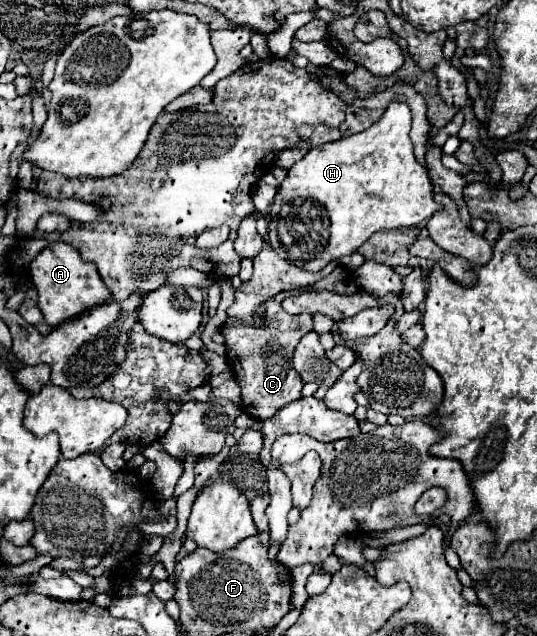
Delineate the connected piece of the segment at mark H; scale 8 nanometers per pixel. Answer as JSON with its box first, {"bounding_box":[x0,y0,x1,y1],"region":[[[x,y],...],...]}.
{"bounding_box":[267,102,439,272],"region":[[[393,102],[385,110],[383,118],[379,118],[367,130],[347,138],[339,138],[337,142],[327,142],[319,148],[311,148],[305,158],[289,170],[269,208],[267,242],[277,250],[277,254],[299,268],[317,272],[331,260],[353,254],[373,232],[417,226],[429,220],[433,212],[439,210],[439,206],[433,200],[433,184],[429,180],[429,174],[413,154],[409,130],[409,106],[403,102]]]}

